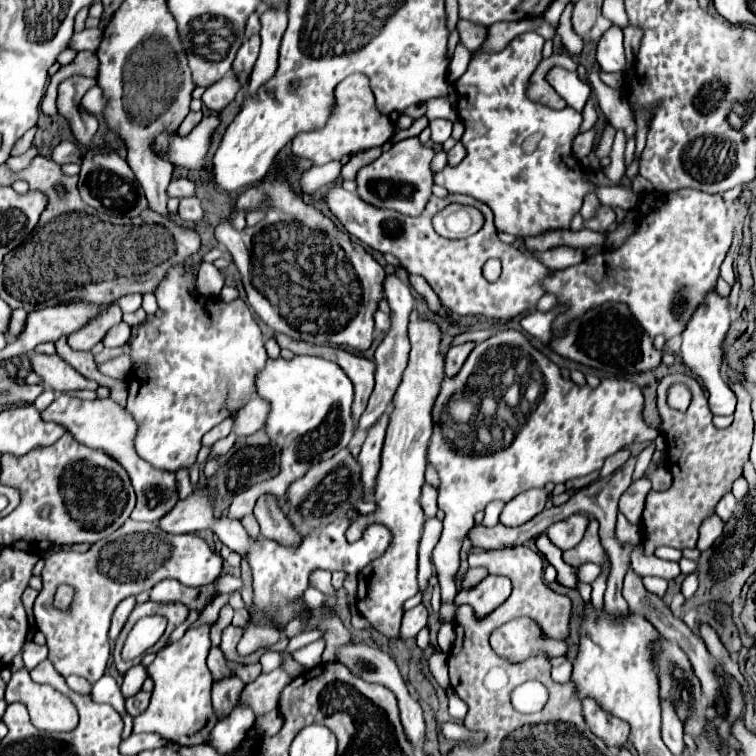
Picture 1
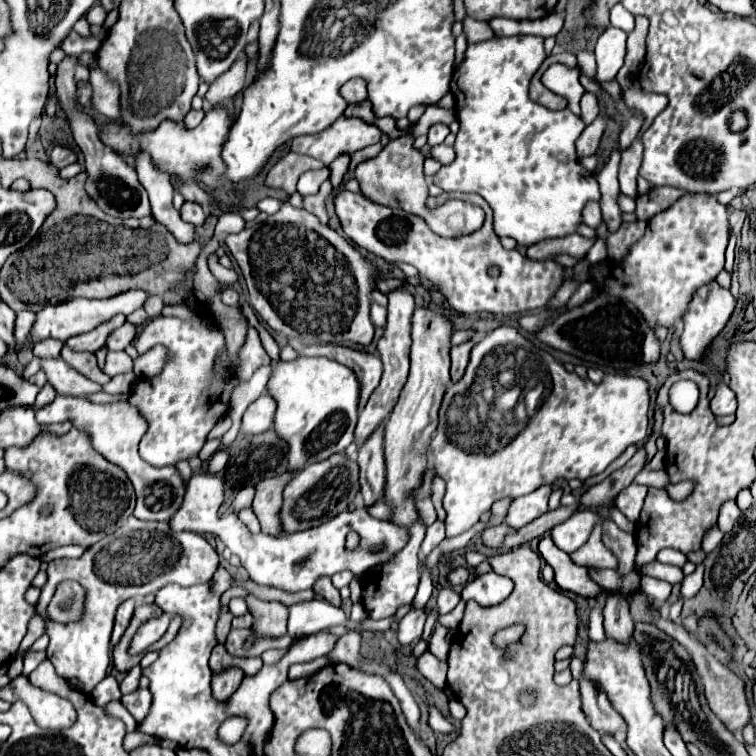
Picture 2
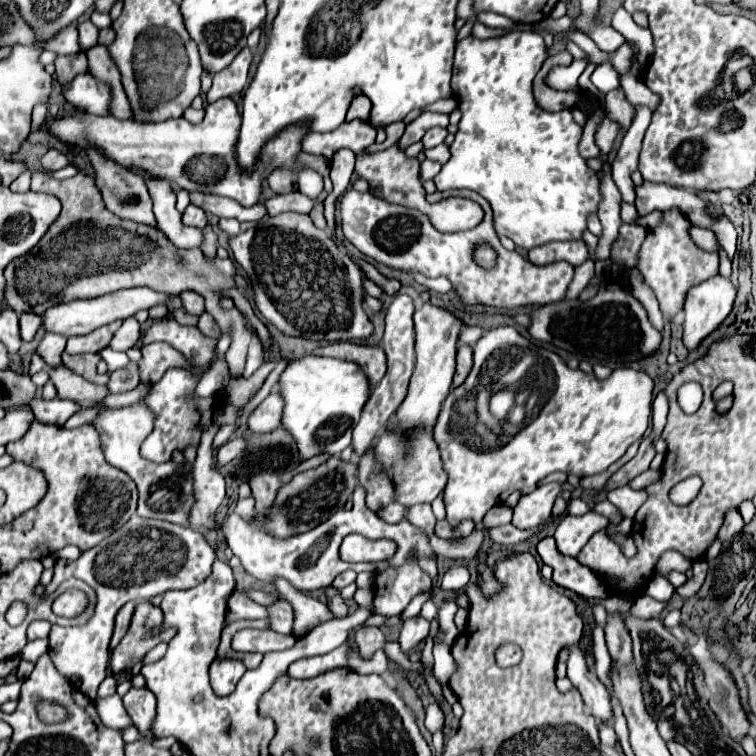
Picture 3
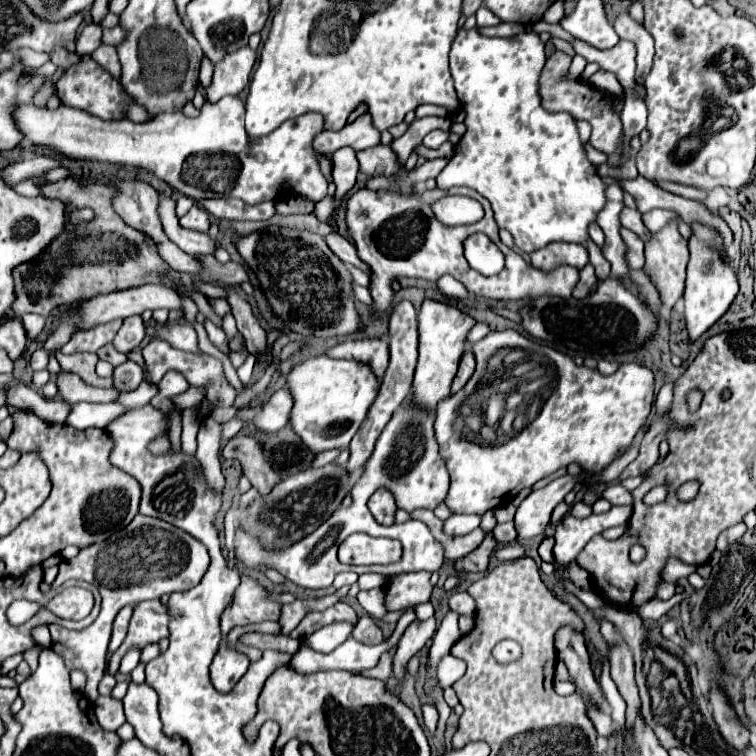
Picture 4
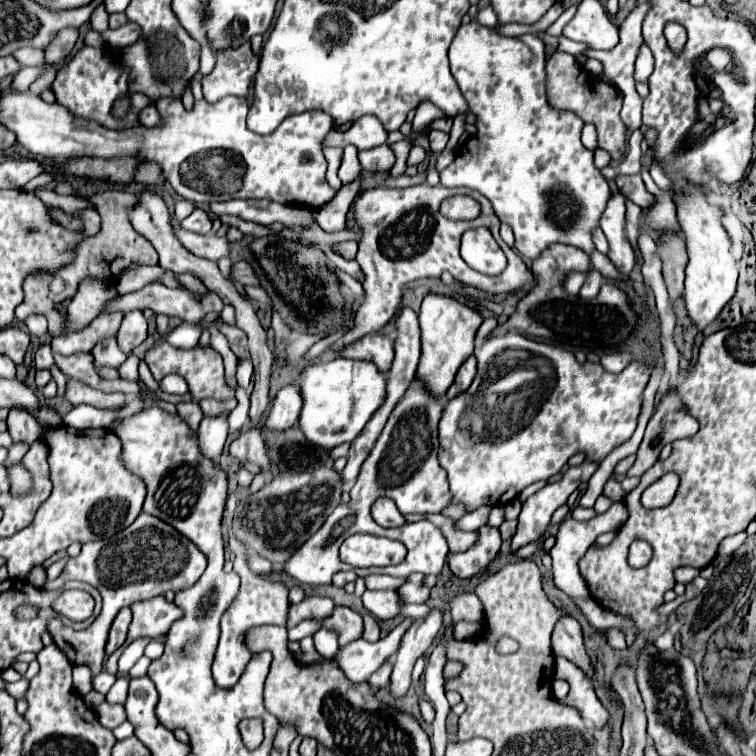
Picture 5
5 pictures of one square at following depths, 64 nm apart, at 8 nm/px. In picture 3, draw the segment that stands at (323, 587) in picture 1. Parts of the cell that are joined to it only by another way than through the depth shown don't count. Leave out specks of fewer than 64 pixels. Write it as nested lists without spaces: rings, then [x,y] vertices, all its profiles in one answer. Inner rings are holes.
[[[330,586],[328,592],[326,592],[326,596],[328,596],[328,608],[330,608],[330,612],[332,612],[334,618],[344,618],[344,616],[348,616],[348,608],[346,608],[342,596],[338,594],[338,590],[334,590],[334,588]]]

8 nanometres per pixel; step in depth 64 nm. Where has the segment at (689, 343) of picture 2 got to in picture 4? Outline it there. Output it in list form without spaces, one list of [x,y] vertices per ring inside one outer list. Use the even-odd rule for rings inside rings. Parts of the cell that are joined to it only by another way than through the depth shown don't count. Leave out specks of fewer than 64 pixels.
[[[692,222],[690,228],[692,228],[692,236],[688,238],[690,262],[688,262],[684,304],[686,304],[686,326],[690,332],[690,340],[696,340],[728,310],[728,306],[738,294],[738,278],[732,264],[728,264],[726,258],[722,256],[724,242],[720,232],[700,222]]]

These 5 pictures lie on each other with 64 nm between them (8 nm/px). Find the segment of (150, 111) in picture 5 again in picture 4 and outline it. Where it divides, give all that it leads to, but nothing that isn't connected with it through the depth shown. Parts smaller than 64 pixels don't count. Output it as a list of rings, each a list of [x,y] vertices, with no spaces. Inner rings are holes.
[[[132,106],[132,108],[128,108],[126,116],[128,116],[130,120],[134,120],[134,122],[146,122],[146,120],[152,118],[150,112],[148,112],[146,108],[140,108],[140,106]]]

